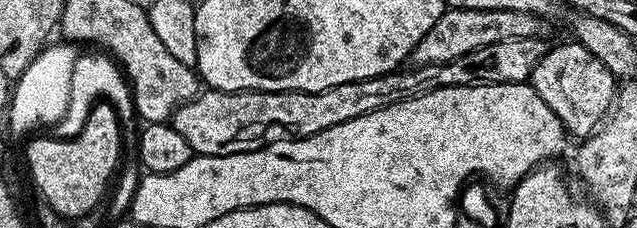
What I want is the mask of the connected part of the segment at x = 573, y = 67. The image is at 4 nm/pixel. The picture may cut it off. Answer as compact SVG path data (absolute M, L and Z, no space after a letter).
M575 40L569 45L557 45L539 61L532 72L529 83L533 86L543 103L555 111L557 118L564 125L566 134L584 139L590 133L596 133L601 122L605 120L615 101L615 79L611 71L595 57L587 47Z

